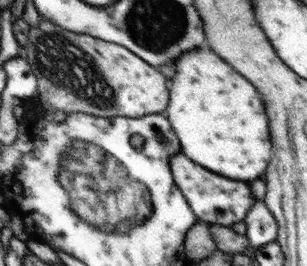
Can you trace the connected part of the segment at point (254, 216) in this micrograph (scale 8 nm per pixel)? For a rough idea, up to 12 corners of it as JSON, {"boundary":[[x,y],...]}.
{"boundary":[[263,201],[244,222],[253,247],[276,241],[278,223]]}

